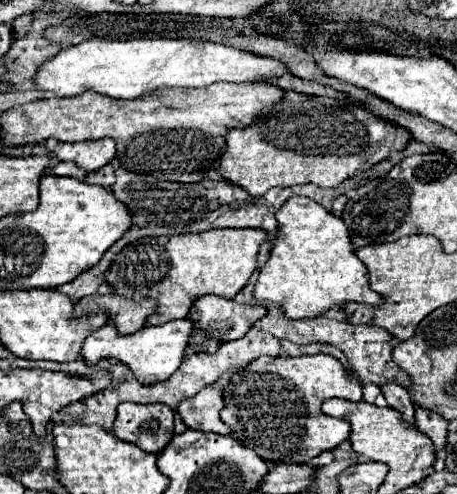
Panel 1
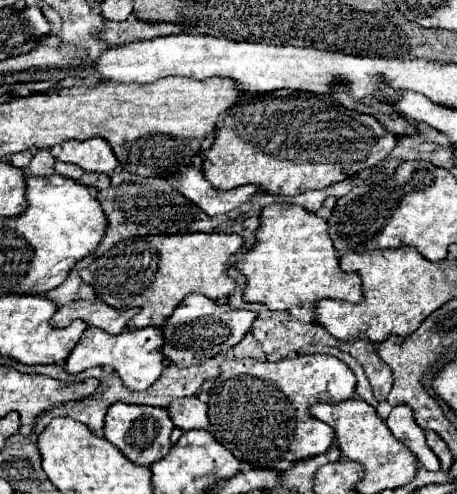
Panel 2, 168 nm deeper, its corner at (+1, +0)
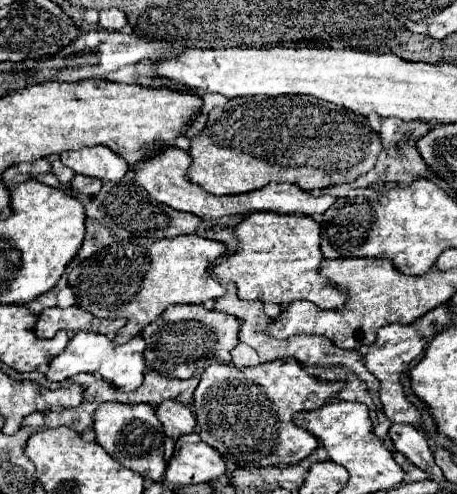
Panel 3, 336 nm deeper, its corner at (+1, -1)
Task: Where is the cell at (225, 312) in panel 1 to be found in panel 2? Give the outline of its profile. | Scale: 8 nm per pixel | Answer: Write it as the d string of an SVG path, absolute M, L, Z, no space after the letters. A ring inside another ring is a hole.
M199 293L187 295L183 303L177 307L177 311L173 311L173 315L163 325L163 335L165 335L163 353L177 367L201 365L207 359L237 345L251 331L251 325L255 319L257 319L257 313L253 311L241 311L227 303L219 305L217 301Z

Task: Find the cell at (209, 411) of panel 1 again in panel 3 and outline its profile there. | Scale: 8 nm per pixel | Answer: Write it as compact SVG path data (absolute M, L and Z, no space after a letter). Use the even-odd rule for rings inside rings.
M165 400L161 406L157 406L157 418L163 424L165 436L177 440L183 434L193 432L195 420L189 406L177 402L177 400Z

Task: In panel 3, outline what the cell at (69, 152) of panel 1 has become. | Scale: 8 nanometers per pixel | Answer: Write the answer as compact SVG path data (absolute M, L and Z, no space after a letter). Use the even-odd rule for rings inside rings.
M91 146L73 152L63 152L61 162L75 174L99 178L103 182L119 182L129 170L129 164L121 160L121 156L113 154L107 146Z

